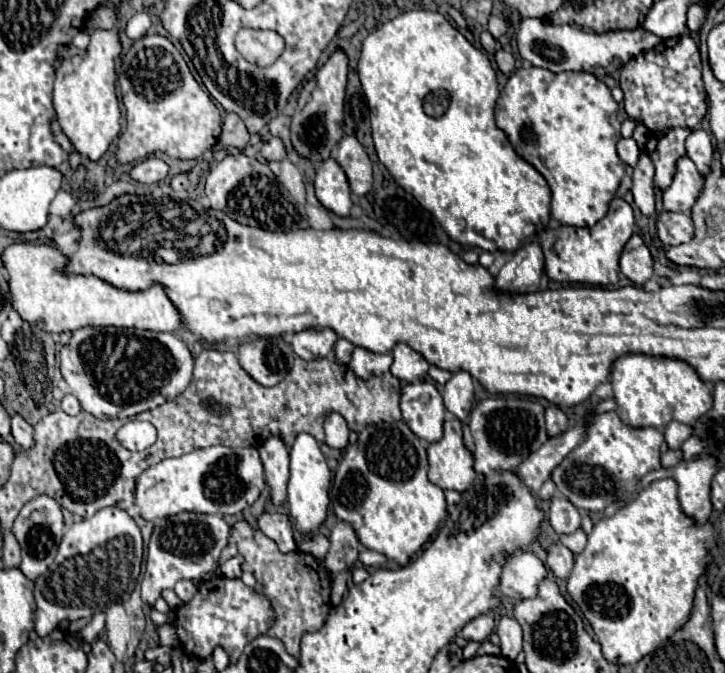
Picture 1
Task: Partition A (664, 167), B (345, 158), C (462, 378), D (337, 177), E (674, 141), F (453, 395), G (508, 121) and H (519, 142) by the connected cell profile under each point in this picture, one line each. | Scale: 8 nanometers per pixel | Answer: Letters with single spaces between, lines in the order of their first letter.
A E
B
C F
D
G H

